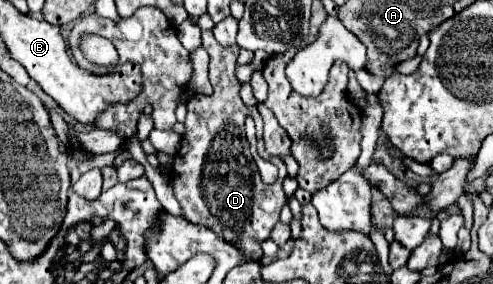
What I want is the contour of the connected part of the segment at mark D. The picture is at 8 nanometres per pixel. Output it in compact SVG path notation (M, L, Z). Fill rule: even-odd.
M203 31L203 47L211 57L209 81L213 85L213 95L197 95L187 103L185 135L173 157L171 171L175 197L181 203L187 221L209 227L213 233L223 235L225 241L239 247L245 257L259 261L263 257L261 243L269 237L279 221L281 207L287 203L283 193L285 177L279 177L273 185L265 185L249 153L249 143L245 139L245 117L249 115L249 109L239 97L239 81L235 79L239 47L219 45L211 31ZM207 159L215 159L215 171L221 175L227 173L227 177L213 179L207 173Z

